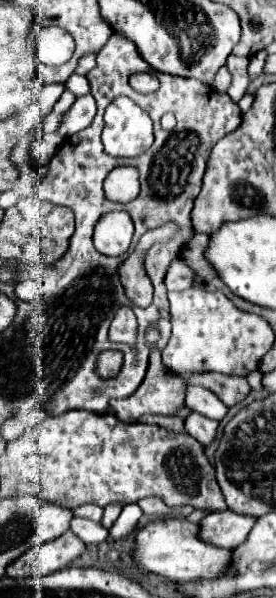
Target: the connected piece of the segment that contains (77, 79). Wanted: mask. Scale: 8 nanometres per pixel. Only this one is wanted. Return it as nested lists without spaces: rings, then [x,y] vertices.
[[[73,73],[73,75],[67,79],[65,89],[69,89],[71,93],[75,93],[77,97],[81,97],[81,95],[87,95],[87,93],[89,93],[89,81],[87,81],[85,75]]]

